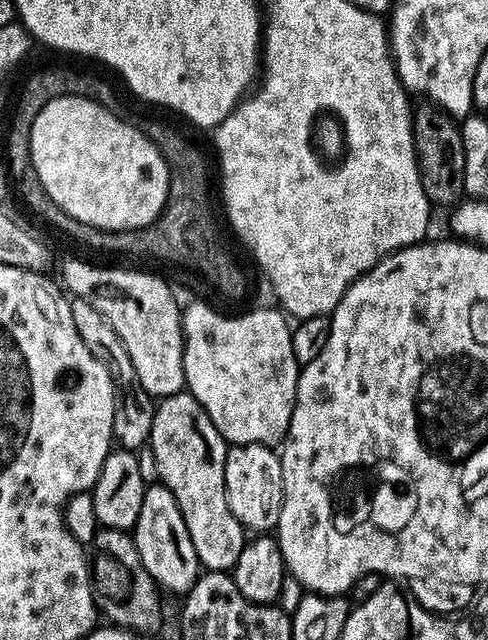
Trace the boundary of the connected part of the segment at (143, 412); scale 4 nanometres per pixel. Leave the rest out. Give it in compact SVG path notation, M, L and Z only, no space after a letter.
M76 297L69 299L69 308L71 321L75 321L75 329L83 345L87 345L87 349L91 349L96 359L104 363L114 388L119 392L116 396L117 408L113 414L113 437L116 446L136 453L149 442L155 410L154 396L148 395L139 385L139 376L135 373L135 365L131 365L131 356L127 354L127 349L123 349L123 341L119 341L119 333L111 329L103 313L99 313L99 309L93 308L88 301Z

